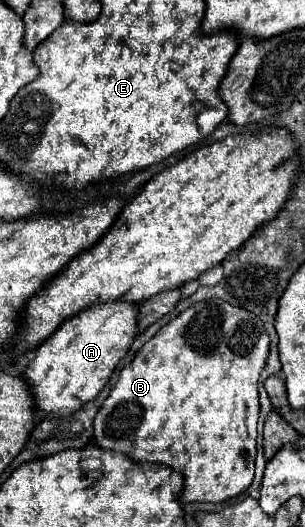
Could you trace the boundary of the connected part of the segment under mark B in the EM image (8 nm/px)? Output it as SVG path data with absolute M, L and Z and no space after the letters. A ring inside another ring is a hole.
M207 299L191 305L185 309L181 315L171 319L165 327L161 327L135 355L131 361L129 369L123 367L119 373L119 379L115 387L111 389L109 397L101 405L101 411L97 413L97 419L93 419L93 437L95 445L101 449L113 449L125 455L127 459L133 461L143 461L143 463L159 463L167 465L173 471L179 471L183 475L183 493L179 497L181 503L191 503L191 501L207 501L207 503L221 503L227 499L233 499L241 495L253 481L253 471L255 471L255 439L257 439L257 419L259 419L259 395L257 395L257 381L259 373L265 367L265 359L269 355L269 337L263 329L263 323L251 315L249 311L241 307L233 307L221 299Z

